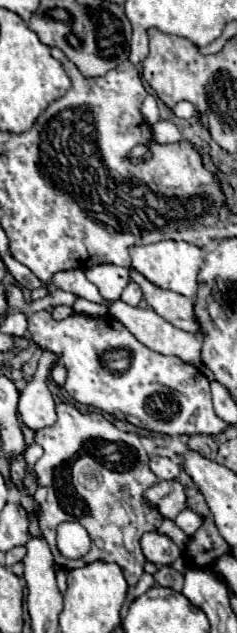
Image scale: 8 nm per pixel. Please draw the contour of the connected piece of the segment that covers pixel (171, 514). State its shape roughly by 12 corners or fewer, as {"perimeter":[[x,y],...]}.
{"perimeter":[[161,480],[145,492],[165,518],[187,508],[187,486]]}

